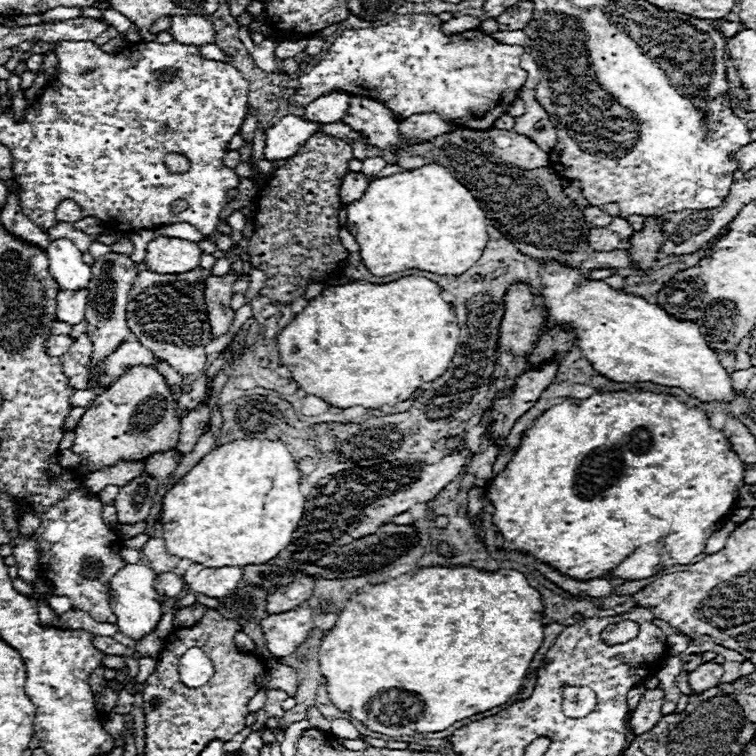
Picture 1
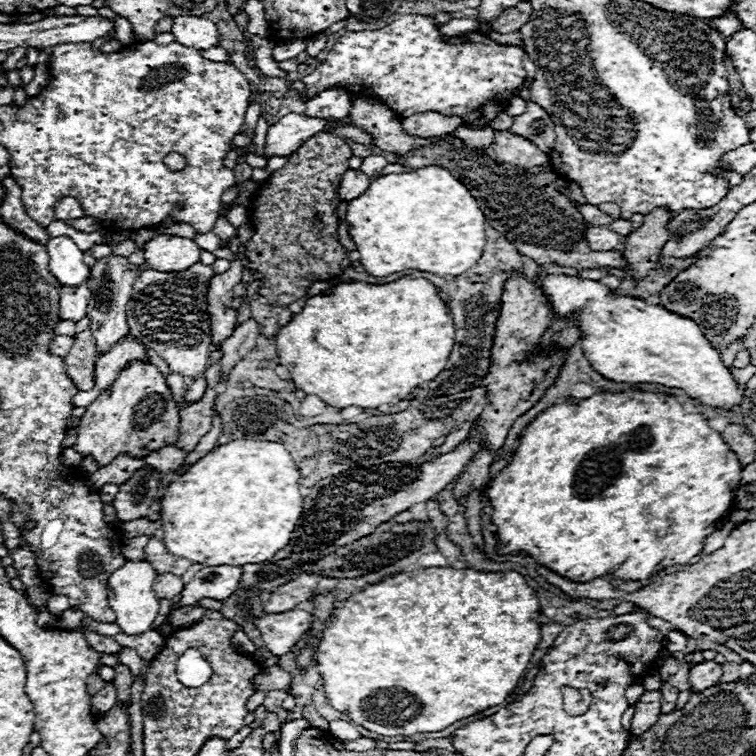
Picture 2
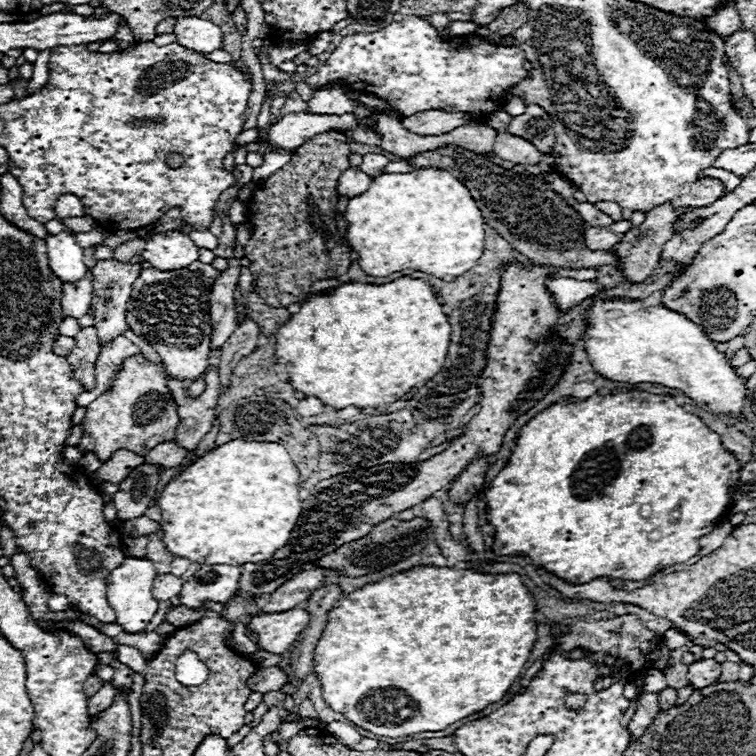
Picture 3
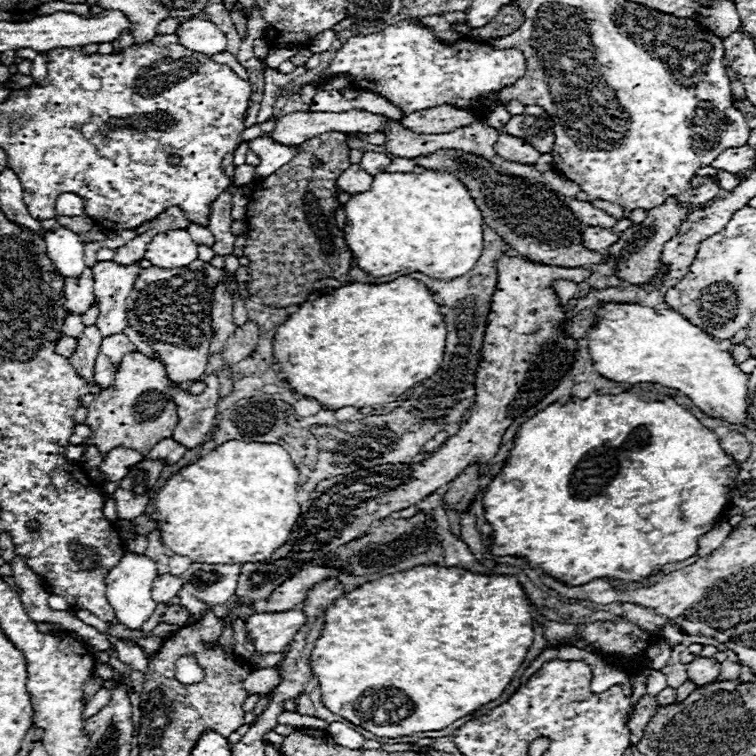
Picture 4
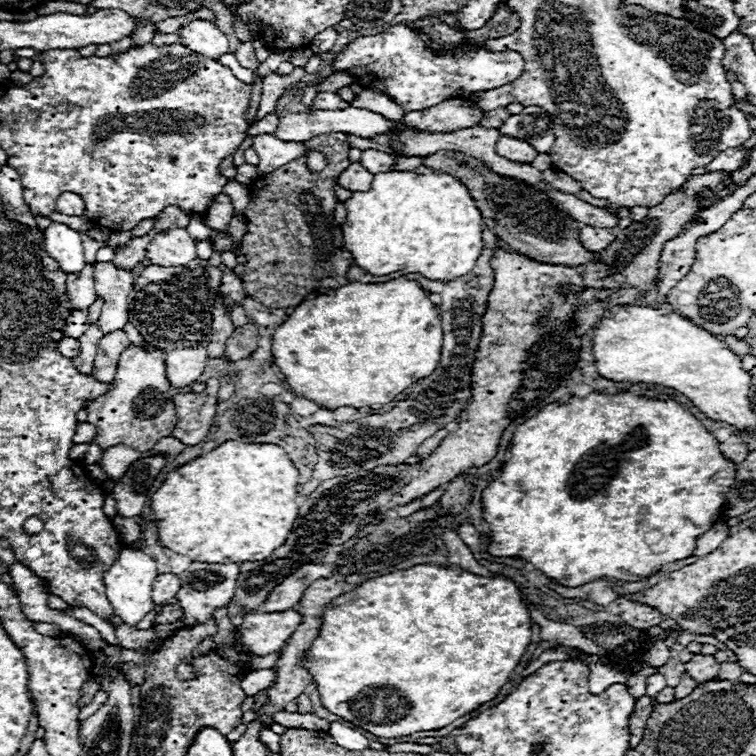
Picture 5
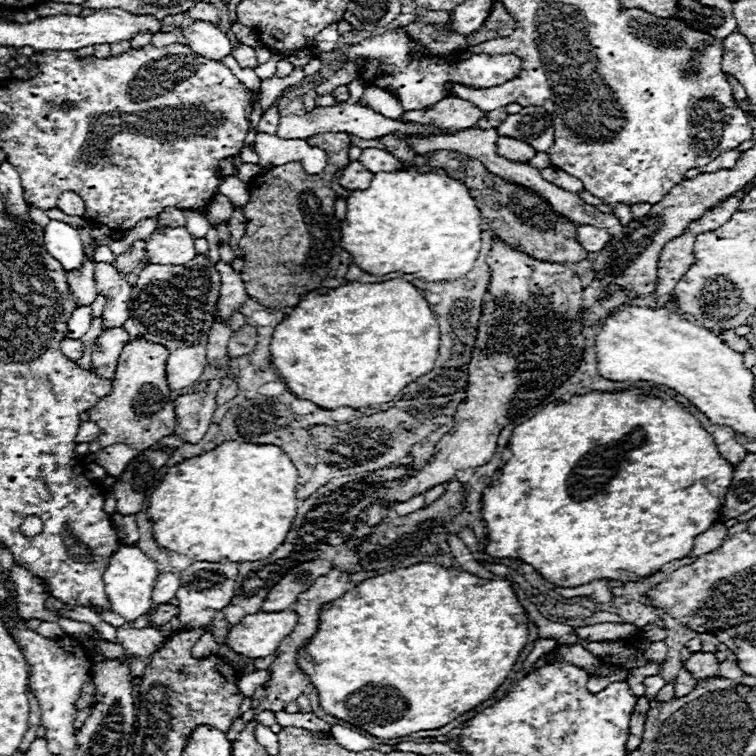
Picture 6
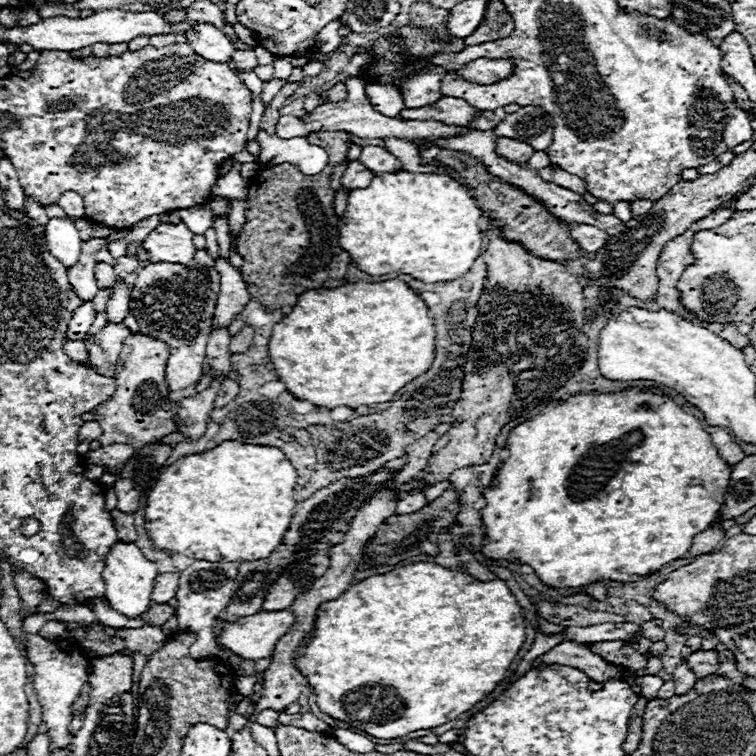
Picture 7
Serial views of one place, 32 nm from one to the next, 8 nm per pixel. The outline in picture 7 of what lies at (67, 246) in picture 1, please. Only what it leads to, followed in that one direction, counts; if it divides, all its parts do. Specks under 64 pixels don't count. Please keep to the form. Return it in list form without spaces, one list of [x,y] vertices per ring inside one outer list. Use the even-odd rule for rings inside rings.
[[[50,218],[46,224],[46,244],[52,256],[58,256],[58,260],[66,266],[74,266],[78,262],[82,240],[74,226],[74,222],[64,218]]]

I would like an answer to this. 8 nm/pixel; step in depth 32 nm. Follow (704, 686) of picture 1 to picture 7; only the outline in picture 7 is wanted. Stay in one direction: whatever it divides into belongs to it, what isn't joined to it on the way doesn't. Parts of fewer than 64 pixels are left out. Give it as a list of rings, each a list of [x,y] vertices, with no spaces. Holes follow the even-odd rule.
[[[696,650],[696,652],[692,652],[692,654],[686,658],[686,662],[688,662],[688,666],[694,670],[694,674],[696,674],[698,678],[716,674],[718,664],[720,664],[716,650]]]

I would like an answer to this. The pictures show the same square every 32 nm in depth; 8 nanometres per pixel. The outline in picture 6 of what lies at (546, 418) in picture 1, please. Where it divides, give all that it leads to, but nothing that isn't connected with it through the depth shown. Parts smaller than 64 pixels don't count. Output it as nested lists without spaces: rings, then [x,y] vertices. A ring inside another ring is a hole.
[[[640,388],[604,394],[604,392],[590,392],[584,396],[572,396],[568,402],[552,402],[548,404],[540,414],[526,420],[524,424],[518,424],[508,440],[508,448],[512,452],[510,460],[499,471],[501,476],[490,483],[482,492],[484,508],[482,508],[482,520],[488,528],[488,544],[484,552],[492,558],[518,558],[524,564],[530,564],[544,580],[548,580],[554,586],[562,588],[576,588],[578,584],[586,584],[590,580],[622,580],[622,582],[636,582],[640,576],[650,576],[658,572],[666,562],[686,558],[694,546],[694,538],[702,532],[706,532],[718,518],[720,508],[724,504],[724,494],[728,492],[728,486],[732,482],[734,466],[726,462],[716,444],[712,434],[708,434],[700,422],[682,410],[678,402],[672,397],[658,390],[650,388],[648,392]]]

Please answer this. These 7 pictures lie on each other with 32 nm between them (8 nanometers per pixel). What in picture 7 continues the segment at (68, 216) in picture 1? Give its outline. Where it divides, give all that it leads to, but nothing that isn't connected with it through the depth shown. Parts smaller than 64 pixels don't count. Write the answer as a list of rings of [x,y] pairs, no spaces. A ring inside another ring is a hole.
[[[70,190],[64,192],[58,198],[58,206],[62,206],[62,210],[72,218],[84,218],[84,202],[82,202],[82,196],[76,192],[70,192]]]

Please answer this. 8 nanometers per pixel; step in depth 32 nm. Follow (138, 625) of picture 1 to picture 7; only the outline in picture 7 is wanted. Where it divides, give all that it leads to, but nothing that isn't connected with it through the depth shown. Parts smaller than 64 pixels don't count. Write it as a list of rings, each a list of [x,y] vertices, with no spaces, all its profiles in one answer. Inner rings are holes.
[[[118,540],[118,544],[114,544],[110,552],[106,554],[106,564],[102,570],[102,580],[106,584],[106,600],[110,602],[114,610],[124,614],[126,618],[134,618],[146,612],[148,606],[152,604],[150,592],[152,592],[156,576],[158,576],[156,562],[146,560],[134,542]]]

